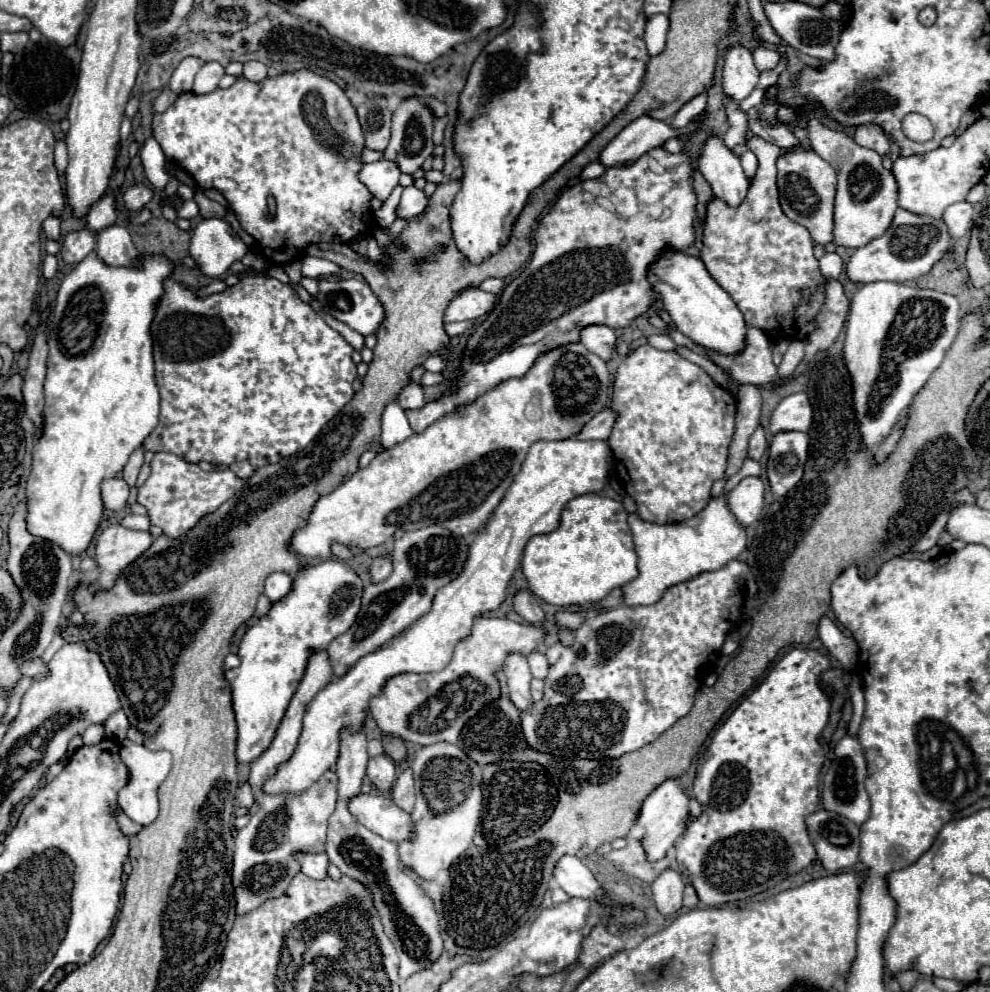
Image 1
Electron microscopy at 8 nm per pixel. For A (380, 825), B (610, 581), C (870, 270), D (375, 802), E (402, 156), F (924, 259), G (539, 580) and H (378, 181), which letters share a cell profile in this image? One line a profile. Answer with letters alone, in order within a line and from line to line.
A D
B G
C F
E
H

